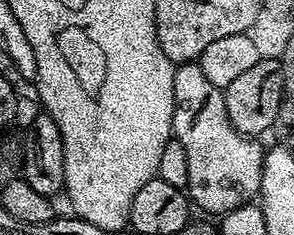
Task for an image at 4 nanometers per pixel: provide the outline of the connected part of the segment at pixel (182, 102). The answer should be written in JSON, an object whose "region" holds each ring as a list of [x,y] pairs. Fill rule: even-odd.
{"region":[[[198,62],[181,63],[176,66],[173,77],[173,97],[175,98],[175,112],[171,126],[173,137],[185,145],[185,158],[189,160],[189,181],[185,188],[190,202],[196,208],[208,211],[211,215],[222,217],[233,209],[252,202],[259,194],[261,173],[263,172],[264,148],[259,148],[254,138],[245,136],[229,121],[225,109],[223,91],[205,73],[201,73]]]}

